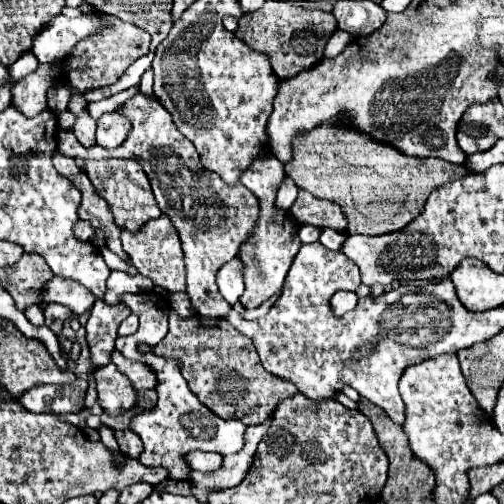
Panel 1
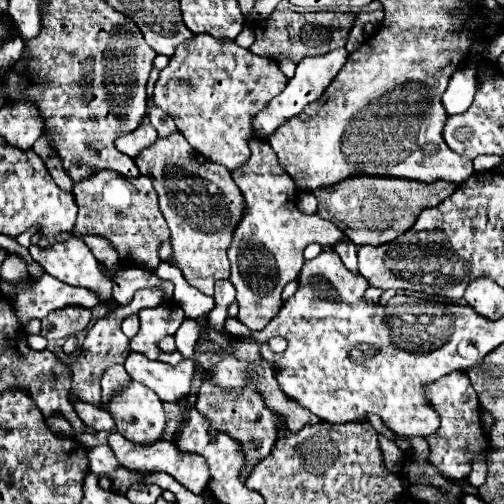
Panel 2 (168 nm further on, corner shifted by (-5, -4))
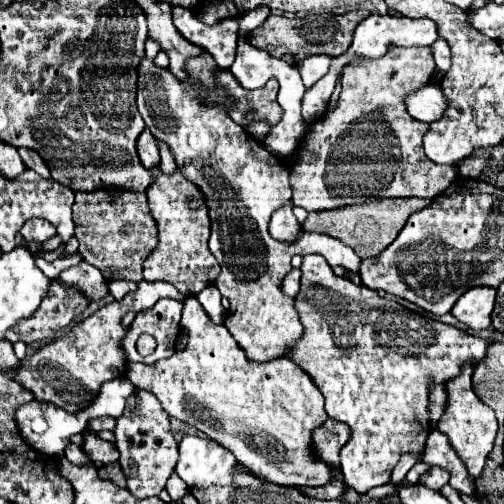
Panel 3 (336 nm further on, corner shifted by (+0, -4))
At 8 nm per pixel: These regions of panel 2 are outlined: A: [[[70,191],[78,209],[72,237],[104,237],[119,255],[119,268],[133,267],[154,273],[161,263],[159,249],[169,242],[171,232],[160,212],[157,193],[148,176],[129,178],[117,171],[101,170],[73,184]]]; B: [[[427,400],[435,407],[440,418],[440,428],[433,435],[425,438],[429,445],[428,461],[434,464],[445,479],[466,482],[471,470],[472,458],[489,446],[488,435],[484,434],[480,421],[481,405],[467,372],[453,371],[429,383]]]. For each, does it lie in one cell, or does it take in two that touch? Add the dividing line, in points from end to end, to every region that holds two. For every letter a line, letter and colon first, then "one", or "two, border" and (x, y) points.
A: one
B: one

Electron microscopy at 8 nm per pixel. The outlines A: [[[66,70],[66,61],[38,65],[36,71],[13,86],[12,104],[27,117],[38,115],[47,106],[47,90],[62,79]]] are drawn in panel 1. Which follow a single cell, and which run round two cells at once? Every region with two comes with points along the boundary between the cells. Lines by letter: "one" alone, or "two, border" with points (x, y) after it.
A: one

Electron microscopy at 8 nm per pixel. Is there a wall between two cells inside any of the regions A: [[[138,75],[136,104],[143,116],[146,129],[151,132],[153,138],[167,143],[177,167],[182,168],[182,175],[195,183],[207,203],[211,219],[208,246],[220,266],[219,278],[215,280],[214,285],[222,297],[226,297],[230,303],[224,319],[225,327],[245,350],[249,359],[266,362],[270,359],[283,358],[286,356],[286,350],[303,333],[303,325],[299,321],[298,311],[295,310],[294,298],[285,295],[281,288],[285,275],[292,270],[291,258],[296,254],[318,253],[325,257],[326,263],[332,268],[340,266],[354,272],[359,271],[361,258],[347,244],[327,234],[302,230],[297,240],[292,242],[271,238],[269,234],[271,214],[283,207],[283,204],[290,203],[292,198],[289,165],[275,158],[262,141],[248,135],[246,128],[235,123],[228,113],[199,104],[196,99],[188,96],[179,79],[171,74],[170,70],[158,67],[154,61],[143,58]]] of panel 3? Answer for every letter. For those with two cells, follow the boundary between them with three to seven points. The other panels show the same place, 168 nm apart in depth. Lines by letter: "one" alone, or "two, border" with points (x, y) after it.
A: one

